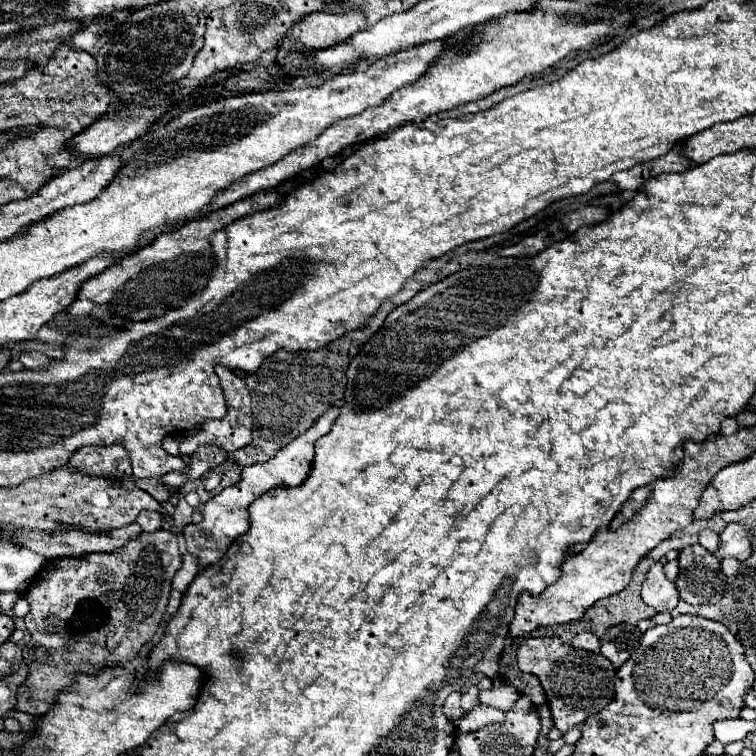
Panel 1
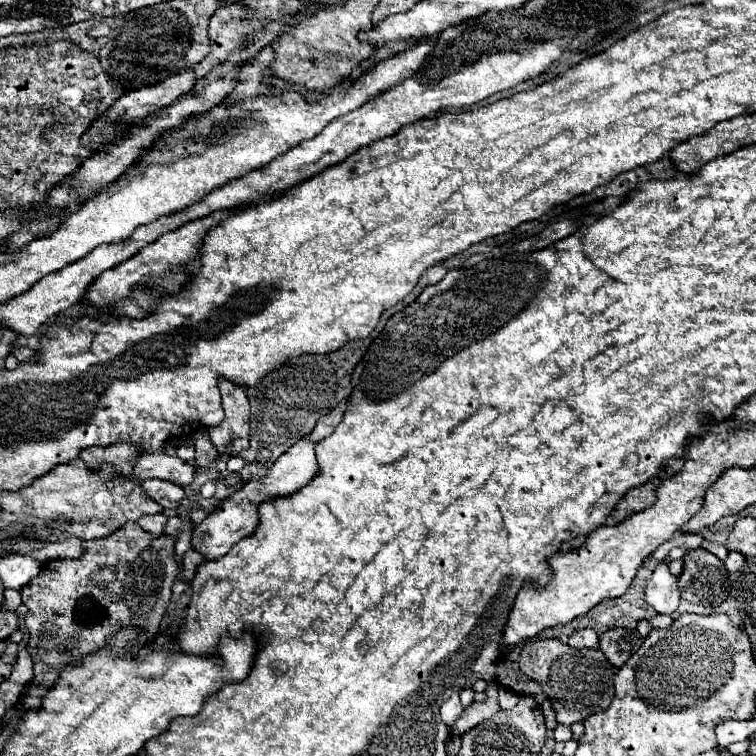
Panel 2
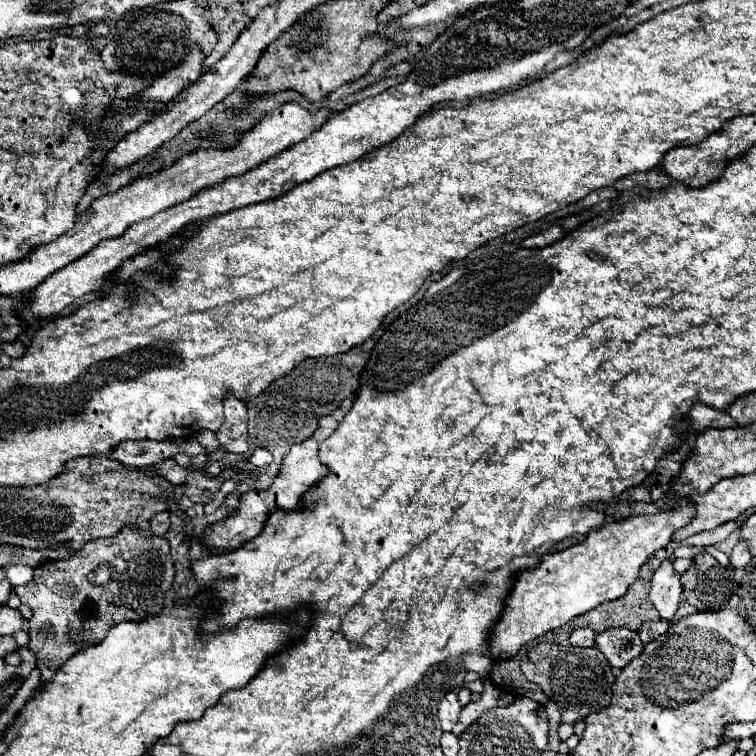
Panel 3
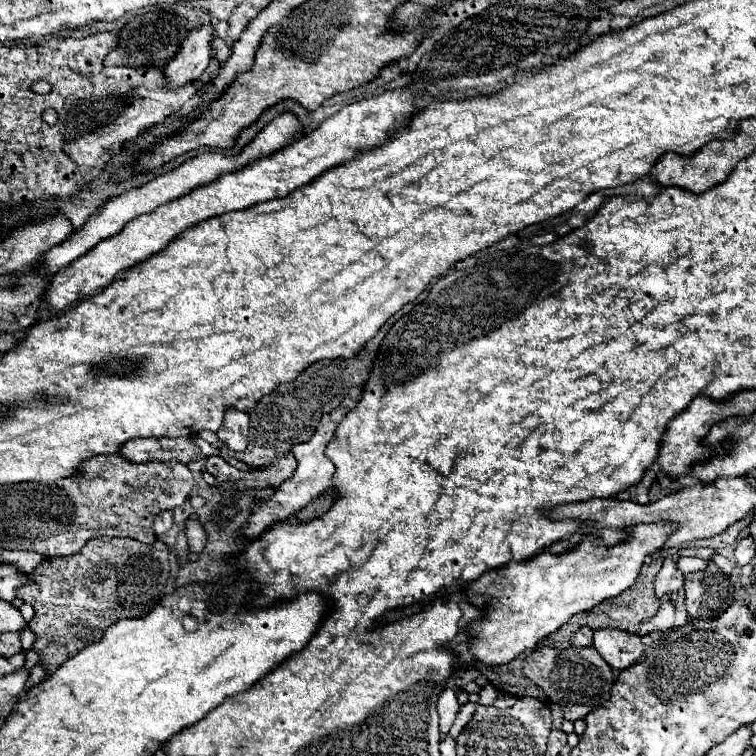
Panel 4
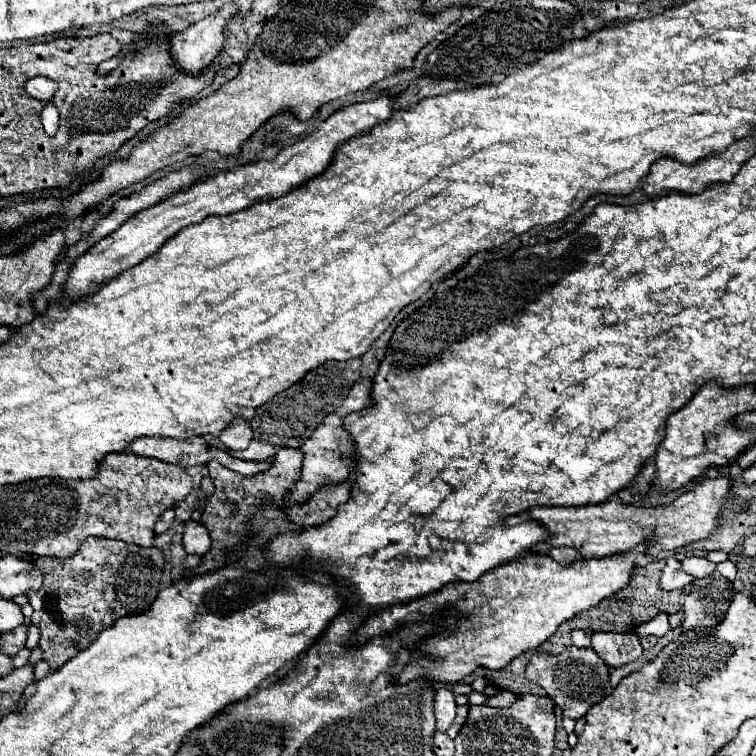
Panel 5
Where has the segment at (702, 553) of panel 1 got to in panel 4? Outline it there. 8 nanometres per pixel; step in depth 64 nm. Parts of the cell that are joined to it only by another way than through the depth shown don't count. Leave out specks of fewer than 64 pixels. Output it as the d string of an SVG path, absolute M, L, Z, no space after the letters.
M714 562L704 572L686 574L686 610L688 620L718 618L734 602L734 586Z

